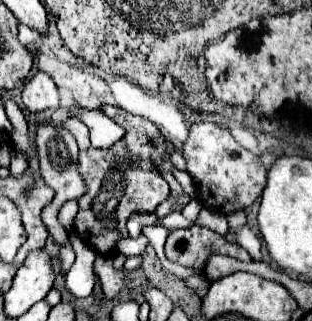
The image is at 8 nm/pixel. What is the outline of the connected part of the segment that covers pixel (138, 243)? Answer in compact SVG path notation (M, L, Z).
M139 235L137 239L129 239L129 237L127 239L119 239L115 249L117 249L117 253L129 257L129 255L139 255L145 249L145 245L147 245L147 239L143 235Z

